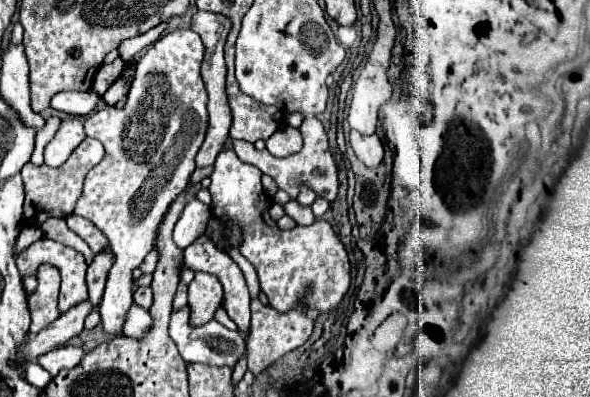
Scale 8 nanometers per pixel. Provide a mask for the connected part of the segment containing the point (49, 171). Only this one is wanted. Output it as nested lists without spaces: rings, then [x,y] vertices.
[[[87,137],[69,156],[69,160],[61,168],[49,168],[49,166],[33,166],[25,164],[23,170],[23,182],[25,182],[25,212],[23,222],[27,226],[41,226],[47,218],[65,218],[73,214],[73,206],[81,196],[83,180],[87,172],[101,162],[105,154],[105,148],[99,140]]]

